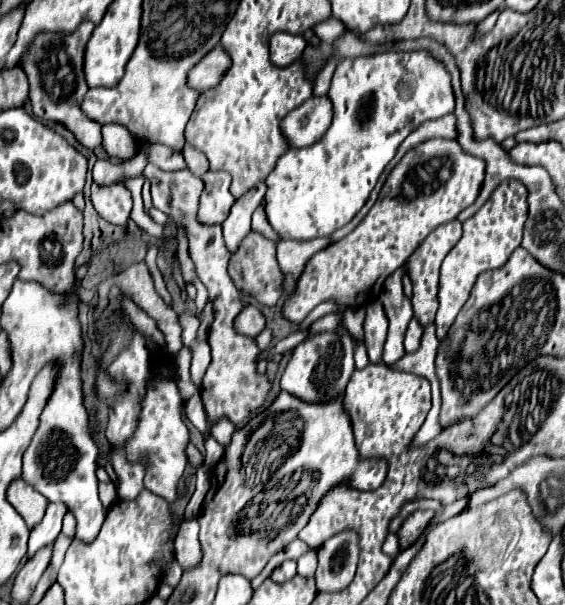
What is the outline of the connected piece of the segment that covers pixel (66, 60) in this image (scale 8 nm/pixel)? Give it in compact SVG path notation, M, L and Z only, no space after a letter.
M87 22L87 24L81 24L77 32L71 32L71 34L65 34L65 32L41 34L35 38L29 50L29 56L21 64L21 68L29 76L29 86L31 86L29 100L33 104L33 114L45 120L63 122L75 134L75 138L89 150L95 150L97 146L101 146L101 124L97 124L95 120L87 120L87 116L79 108L85 92L89 90L85 82L83 62L85 62L85 46L91 38L93 28L95 26Z

